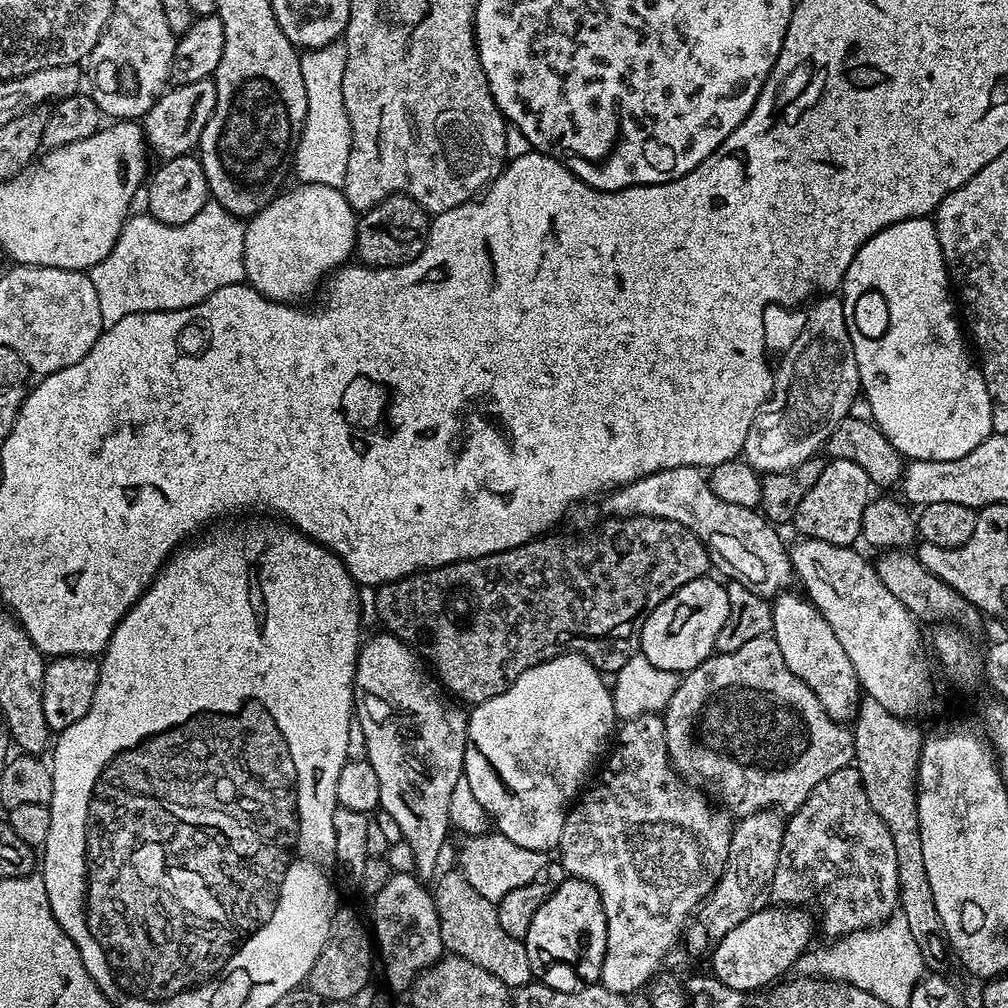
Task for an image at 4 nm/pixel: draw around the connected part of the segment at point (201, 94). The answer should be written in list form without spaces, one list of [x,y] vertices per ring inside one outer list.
[[[212,78],[202,82],[177,84],[161,92],[154,106],[150,106],[150,110],[142,117],[144,135],[151,151],[155,155],[157,152],[161,161],[189,155],[199,145],[202,130],[206,130],[206,122],[210,122],[210,114],[214,114],[214,102],[217,100],[218,90]]]

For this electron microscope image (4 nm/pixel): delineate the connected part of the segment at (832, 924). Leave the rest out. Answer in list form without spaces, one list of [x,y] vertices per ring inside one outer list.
[[[855,766],[834,770],[834,774],[830,774],[830,778],[822,778],[822,782],[818,782],[818,786],[814,786],[814,790],[810,790],[810,798],[806,798],[806,802],[802,802],[800,809],[787,817],[784,837],[782,838],[782,850],[778,854],[778,866],[774,870],[771,899],[780,906],[812,906],[808,904],[817,904],[820,907],[818,928],[819,931],[821,928],[828,935],[828,938],[849,936],[852,932],[858,932],[863,928],[875,928],[884,923],[885,920],[892,919],[900,903],[898,858],[894,855],[894,838],[890,838],[890,830],[886,830],[886,822],[882,822],[882,818],[878,818],[878,814],[874,814],[874,806],[870,806],[870,801],[866,799],[866,790],[862,786],[860,771]]]

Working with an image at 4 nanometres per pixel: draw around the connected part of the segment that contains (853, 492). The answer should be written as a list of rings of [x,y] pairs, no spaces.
[[[835,458],[825,463],[822,475],[814,487],[802,498],[796,511],[794,528],[800,531],[801,537],[810,540],[821,540],[831,544],[855,545],[861,539],[862,514],[870,499],[870,481],[866,470],[854,462]]]

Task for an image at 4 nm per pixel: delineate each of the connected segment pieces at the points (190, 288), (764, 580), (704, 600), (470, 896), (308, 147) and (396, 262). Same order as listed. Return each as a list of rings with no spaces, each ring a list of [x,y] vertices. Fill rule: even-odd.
[[[215,202],[202,206],[190,222],[181,224],[167,224],[150,214],[143,215],[129,215],[114,250],[90,270],[104,325],[122,322],[126,314],[189,308],[210,298],[222,286],[245,283],[246,224],[241,217],[231,216]]]
[[[671,468],[655,472],[634,482],[613,488],[603,497],[604,508],[613,517],[618,516],[657,516],[678,522],[690,529],[704,543],[713,569],[720,568],[719,575],[737,580],[746,590],[754,590],[754,594],[765,598],[775,598],[781,592],[791,589],[794,584],[792,557],[789,547],[779,536],[777,525],[764,519],[756,508],[734,506],[734,502],[722,502],[714,490],[710,490],[707,475],[699,468]]]
[[[712,579],[686,582],[686,586],[674,590],[674,594],[670,594],[670,598],[666,598],[666,602],[659,604],[646,618],[640,631],[640,652],[650,658],[658,670],[683,674],[713,655],[718,630],[722,630],[726,614],[730,614],[730,602],[726,598],[725,585],[719,579]]]
[[[452,870],[442,876],[435,881],[434,897],[445,949],[451,955],[466,958],[466,962],[474,962],[474,966],[482,966],[482,970],[490,970],[490,974],[494,974],[494,978],[501,980],[510,990],[533,983],[532,967],[524,941],[510,938],[510,934],[502,930],[496,904],[482,898],[482,894],[478,894],[478,890],[466,882],[459,870]]]
[[[343,43],[305,51],[300,57],[302,82],[306,82],[306,122],[294,157],[294,176],[302,184],[321,184],[343,189],[346,162],[350,162],[352,127],[342,102],[342,74],[346,66]]]
[[[402,195],[387,196],[357,219],[355,255],[359,263],[370,268],[402,266],[422,254],[429,223],[430,213],[416,200]]]

